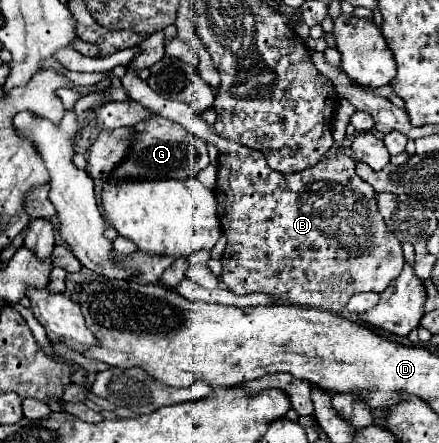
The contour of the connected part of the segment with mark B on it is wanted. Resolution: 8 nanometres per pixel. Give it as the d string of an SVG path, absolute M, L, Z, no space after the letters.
M127 65L123 75L123 87L127 89L129 97L139 101L143 107L173 119L187 127L199 139L213 143L219 149L219 163L217 163L217 215L227 235L227 247L223 251L223 275L221 281L237 295L247 293L267 293L287 303L295 305L309 305L315 309L329 309L329 313L341 313L351 295L361 291L375 291L383 293L393 279L399 277L405 259L401 241L387 231L387 225L377 209L375 189L361 181L355 173L355 161L343 153L329 153L317 165L291 175L281 175L269 169L267 159L245 145L231 143L219 135L215 135L213 127L205 123L199 115L191 113L189 105L179 101L169 101L157 95L147 81L139 79L135 69Z

